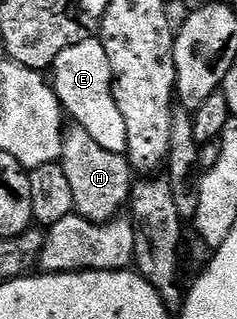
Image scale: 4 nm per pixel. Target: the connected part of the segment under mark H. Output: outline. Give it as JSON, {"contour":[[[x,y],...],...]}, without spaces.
{"contour":[[[72,123],[62,133],[59,164],[66,171],[66,179],[74,195],[74,210],[79,216],[95,225],[105,225],[121,216],[120,208],[129,204],[134,184],[134,170],[125,154],[98,147],[82,126]]]}

